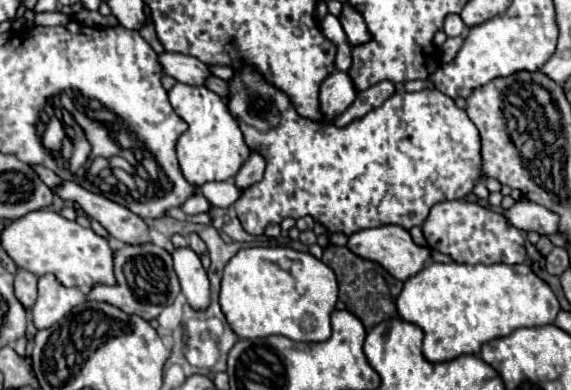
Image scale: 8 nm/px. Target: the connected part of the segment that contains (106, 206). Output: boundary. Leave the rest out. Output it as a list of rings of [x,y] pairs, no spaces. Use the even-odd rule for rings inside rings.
[[[64,182],[64,184],[56,186],[54,192],[62,200],[76,202],[90,218],[98,220],[110,232],[110,236],[114,236],[116,240],[120,240],[124,244],[150,242],[144,220],[138,218],[136,214],[132,214],[128,208],[124,208],[100,194],[88,192],[82,186],[78,186],[76,182]]]

